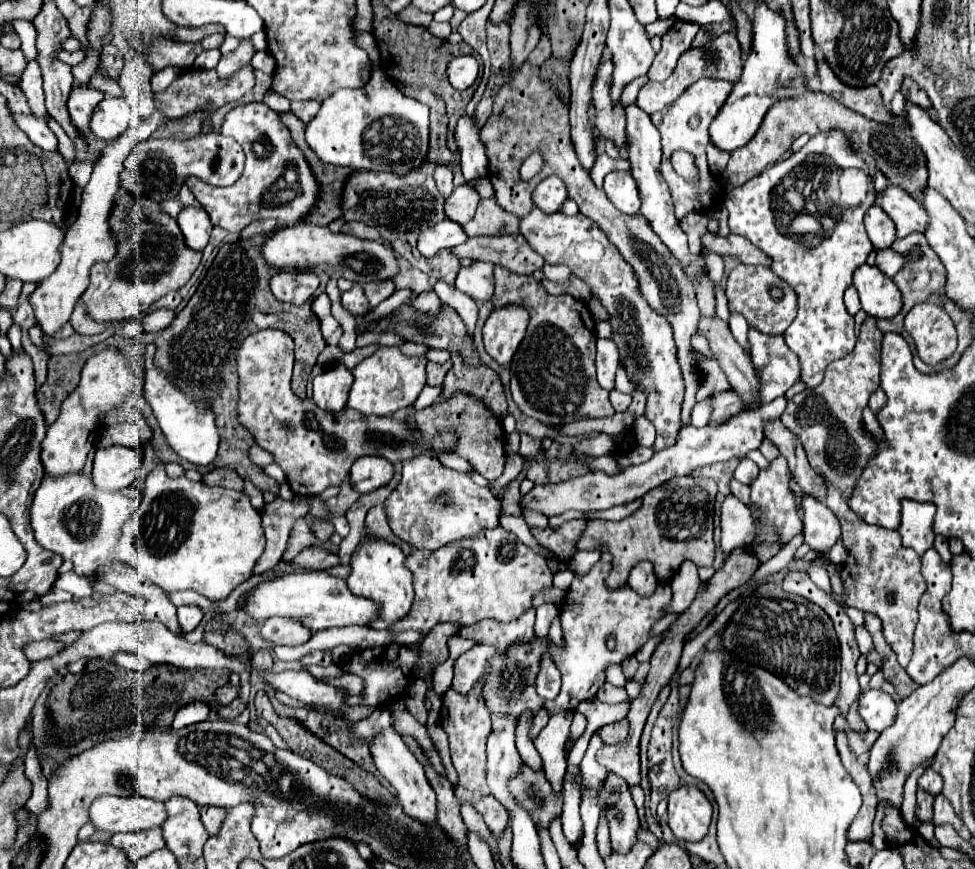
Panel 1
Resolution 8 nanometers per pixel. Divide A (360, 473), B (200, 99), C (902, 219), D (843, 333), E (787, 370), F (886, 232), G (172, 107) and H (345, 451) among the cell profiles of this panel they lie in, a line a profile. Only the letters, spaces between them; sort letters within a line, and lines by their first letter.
A
B G
C
D
E
F
H

